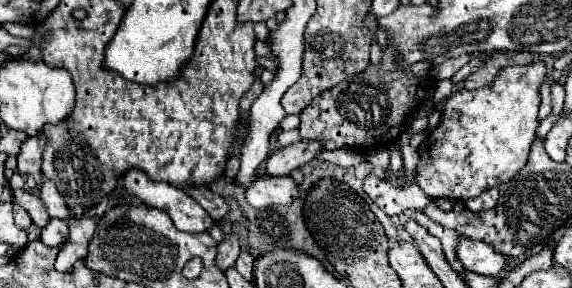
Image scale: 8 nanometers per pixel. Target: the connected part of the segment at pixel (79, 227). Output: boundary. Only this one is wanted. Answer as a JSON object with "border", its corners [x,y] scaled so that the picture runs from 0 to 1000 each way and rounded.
{"border":[[[149,736],[142,757],[124,750],[117,771],[121,771],[121,819],[103,861],[103,889],[96,910],[96,931],[103,944],[124,938],[138,896],[152,889],[152,854],[170,785],[170,757],[156,736]]]}

